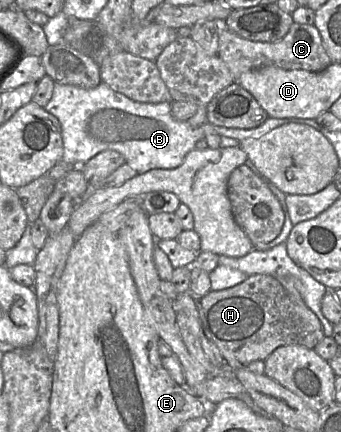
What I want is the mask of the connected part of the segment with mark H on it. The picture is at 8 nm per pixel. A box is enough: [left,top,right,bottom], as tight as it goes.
[200,274,325,369]

